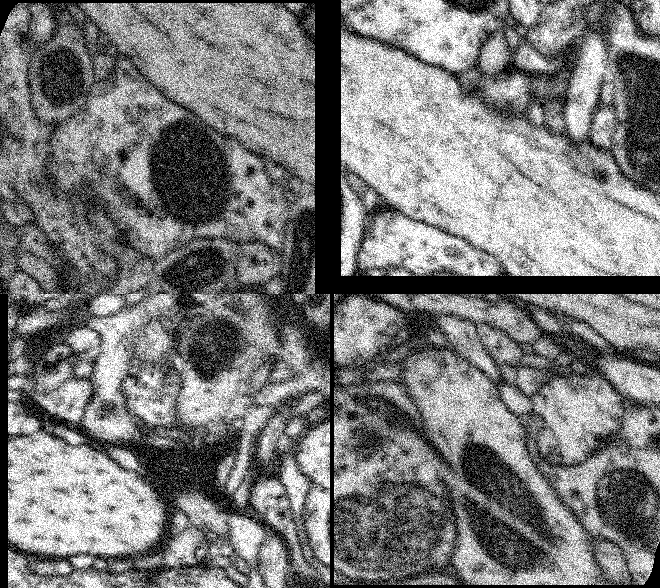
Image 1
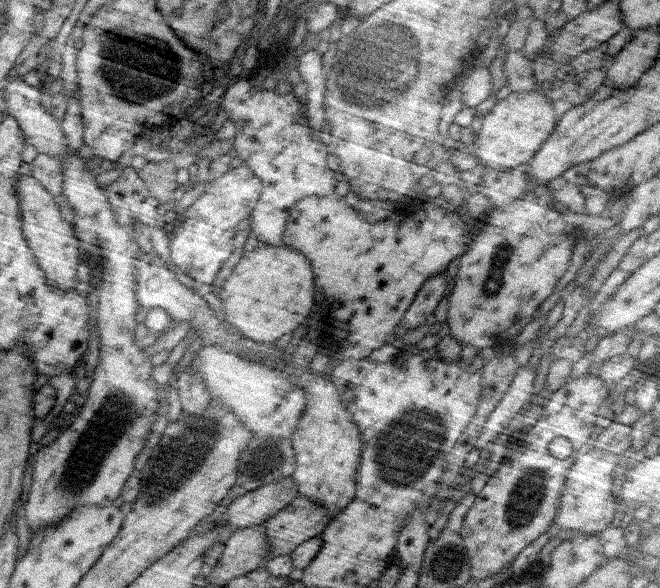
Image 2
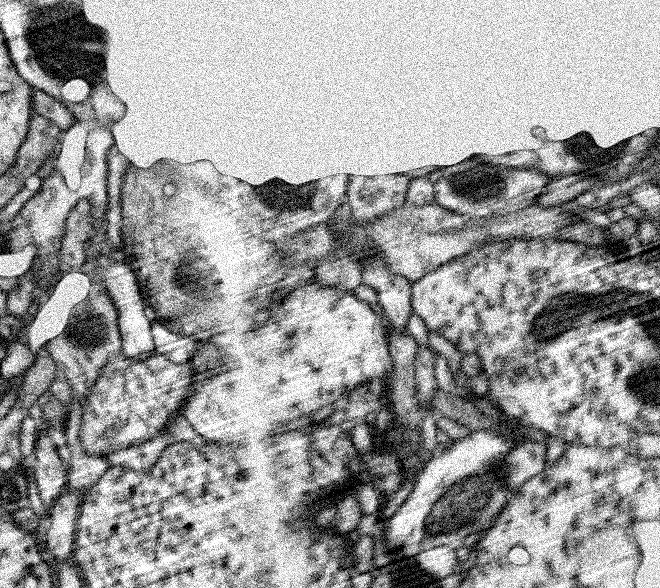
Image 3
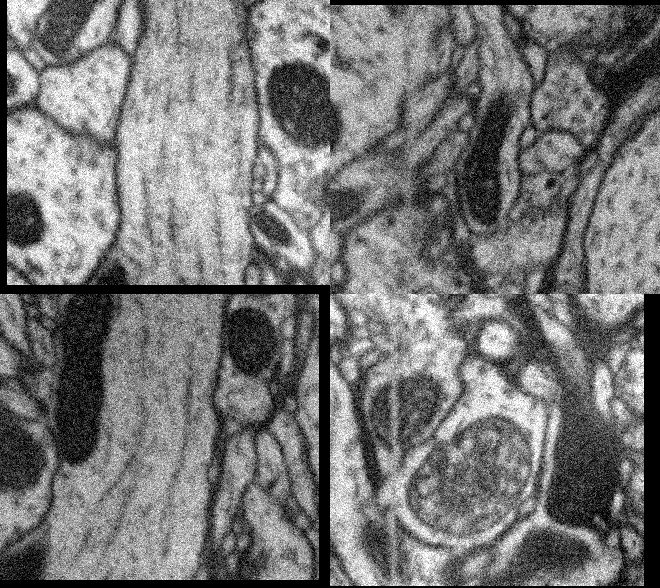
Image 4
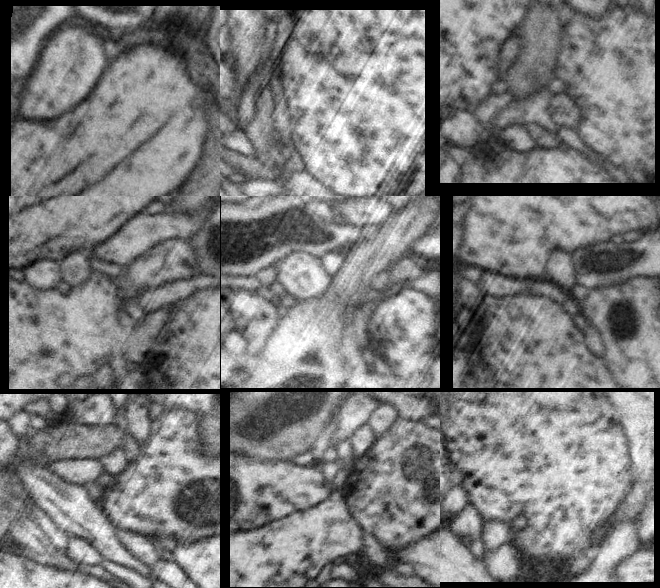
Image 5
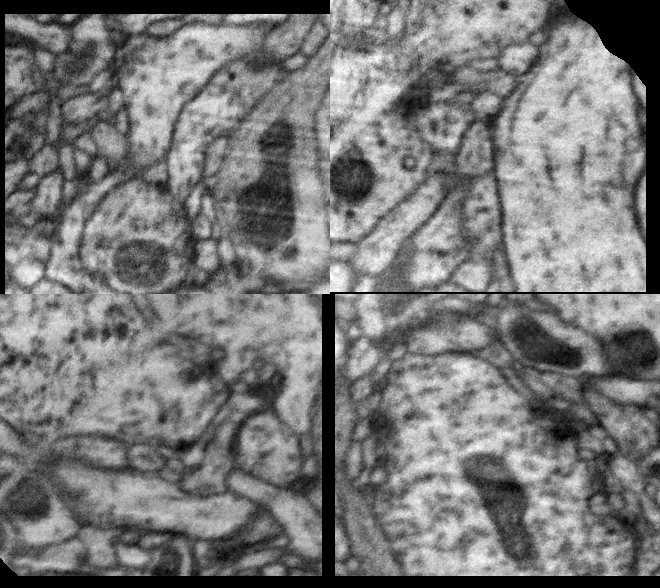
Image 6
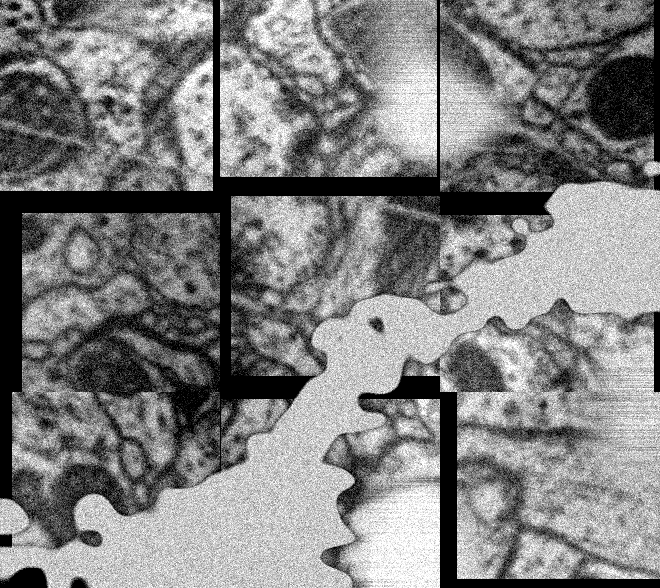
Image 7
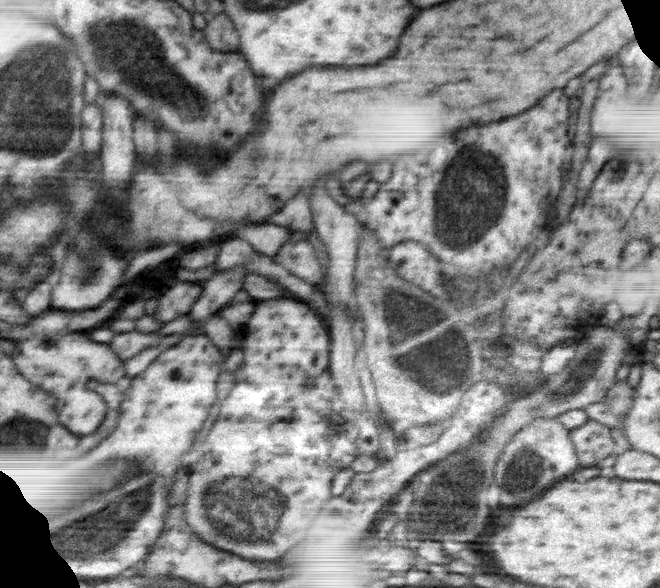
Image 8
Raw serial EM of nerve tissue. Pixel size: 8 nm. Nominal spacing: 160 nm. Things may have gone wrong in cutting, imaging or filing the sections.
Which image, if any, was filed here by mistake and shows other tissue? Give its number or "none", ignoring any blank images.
2

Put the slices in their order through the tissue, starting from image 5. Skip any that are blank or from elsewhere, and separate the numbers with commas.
5, 6, 3, 7, 8, 1, 4

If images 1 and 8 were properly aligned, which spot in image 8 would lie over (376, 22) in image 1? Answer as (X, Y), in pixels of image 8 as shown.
(335, 39)

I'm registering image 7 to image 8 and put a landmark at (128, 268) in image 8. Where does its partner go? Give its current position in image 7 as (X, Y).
(162, 379)

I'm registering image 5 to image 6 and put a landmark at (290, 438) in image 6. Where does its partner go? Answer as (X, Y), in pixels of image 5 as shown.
(487, 221)

